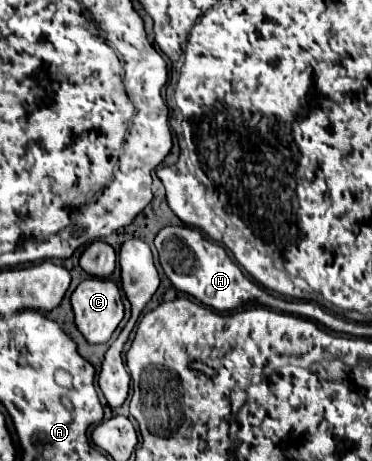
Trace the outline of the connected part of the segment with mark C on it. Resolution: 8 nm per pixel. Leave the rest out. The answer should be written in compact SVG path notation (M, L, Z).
M85 279L75 289L73 297L73 311L75 311L75 325L85 335L89 343L107 343L119 323L125 317L125 307L121 301L121 289L113 279Z

